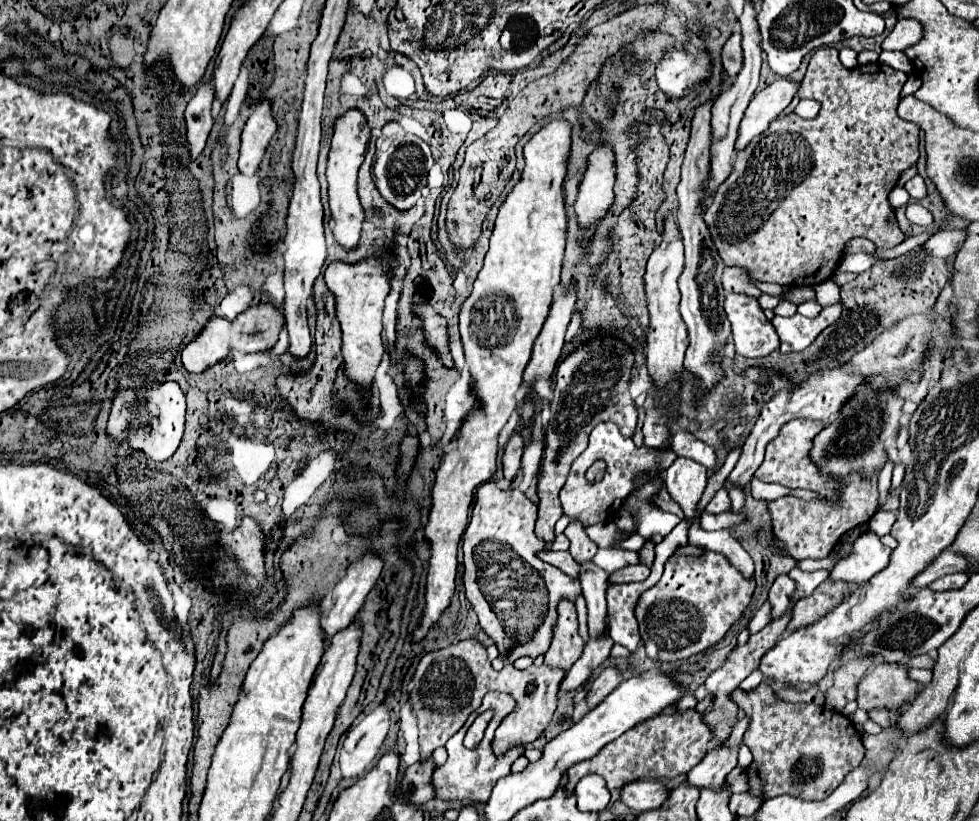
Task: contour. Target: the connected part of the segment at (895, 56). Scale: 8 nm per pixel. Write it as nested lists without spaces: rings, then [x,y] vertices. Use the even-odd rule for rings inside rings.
[[[882,50],[880,62],[892,66],[894,70],[902,70],[906,74],[910,74],[914,70],[912,68],[912,62],[908,60],[908,56],[904,56],[904,52],[888,52],[888,50]]]

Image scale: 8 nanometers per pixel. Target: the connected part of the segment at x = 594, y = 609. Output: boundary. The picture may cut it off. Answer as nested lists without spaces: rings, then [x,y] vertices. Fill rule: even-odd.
[[[592,562],[582,564],[580,570],[582,594],[588,604],[588,632],[592,638],[602,636],[606,632],[606,588],[608,574],[594,566]]]

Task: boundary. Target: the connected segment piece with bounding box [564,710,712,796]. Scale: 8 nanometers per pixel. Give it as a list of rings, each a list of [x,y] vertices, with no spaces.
[[[688,710],[682,714],[660,714],[652,720],[644,720],[644,724],[636,724],[636,728],[630,728],[614,742],[606,744],[594,758],[584,760],[568,770],[568,784],[564,786],[564,792],[568,796],[574,794],[574,786],[580,778],[598,774],[606,780],[608,790],[618,790],[624,782],[634,780],[664,780],[664,778],[676,778],[686,774],[692,766],[696,766],[704,754],[708,752],[712,744],[712,732],[702,722],[702,714]]]

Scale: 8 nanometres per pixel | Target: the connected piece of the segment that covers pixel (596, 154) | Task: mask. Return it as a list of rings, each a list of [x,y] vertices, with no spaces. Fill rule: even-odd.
[[[598,146],[588,158],[588,168],[578,188],[578,200],[574,204],[578,222],[582,228],[594,226],[594,222],[612,204],[614,180],[616,180],[616,174],[614,174],[612,148]]]

